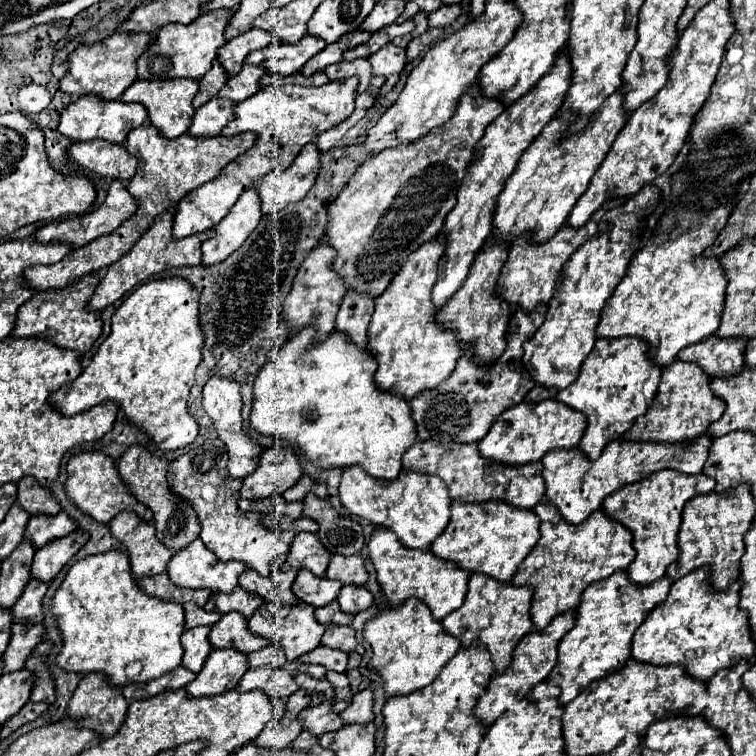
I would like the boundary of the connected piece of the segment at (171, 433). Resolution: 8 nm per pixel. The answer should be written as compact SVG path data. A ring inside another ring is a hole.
M181 278L141 284L115 310L111 334L91 364L71 388L61 388L51 396L55 410L63 416L75 416L101 402L115 402L125 418L143 430L161 452L189 446L197 436L197 422L187 412L187 398L203 346L197 306L197 292Z

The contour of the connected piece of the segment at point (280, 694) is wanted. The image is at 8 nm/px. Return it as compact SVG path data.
M261 666L257 670L247 670L241 682L235 688L237 692L249 692L249 690L263 690L269 698L287 700L293 692L299 690L293 676L287 674L281 668Z

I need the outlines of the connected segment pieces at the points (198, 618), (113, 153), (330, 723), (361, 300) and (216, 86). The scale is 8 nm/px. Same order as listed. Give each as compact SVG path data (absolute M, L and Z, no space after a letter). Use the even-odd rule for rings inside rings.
M193 602L183 604L183 608L185 608L185 628L187 630L191 630L195 626L213 626L221 618L221 614L197 608L197 606L193 606Z
M73 142L67 148L67 156L71 162L79 164L85 170L91 170L103 178L121 180L127 184L133 174L137 160L127 154L125 146L113 146L111 142Z
M323 702L319 706L305 708L299 714L299 718L301 718L303 730L307 730L311 734L317 734L317 736L323 736L325 732L337 730L337 728L343 726L343 720L339 718L339 714L331 712L331 702Z
M345 294L341 306L339 306L339 314L335 318L335 332L341 332L349 338L349 342L353 342L359 348L367 346L367 326L373 314L373 298L365 298L365 294Z
M221 64L213 66L201 80L199 80L199 92L193 98L193 106L199 108L205 102L209 102L213 96L217 96L217 92L221 90L221 86L227 82L227 74L225 70L221 70Z

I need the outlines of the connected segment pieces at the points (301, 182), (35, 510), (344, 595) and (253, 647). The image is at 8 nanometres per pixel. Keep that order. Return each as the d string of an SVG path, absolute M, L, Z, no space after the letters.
M315 144L305 146L293 164L281 172L265 174L257 184L257 194L261 198L261 212L265 216L279 212L291 202L301 200L313 186L319 166L319 150Z
M23 478L21 482L17 482L17 504L31 516L37 514L55 516L61 512L61 506L51 498L49 488L37 486L33 478Z
M343 586L337 602L341 606L341 612L355 616L355 614L359 614L371 606L373 594L363 586Z
M237 612L225 614L209 632L209 642L211 648L233 648L243 654L257 652L271 644L267 638L257 638L255 634L249 632L247 620L241 618Z

